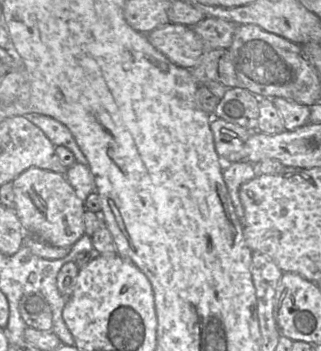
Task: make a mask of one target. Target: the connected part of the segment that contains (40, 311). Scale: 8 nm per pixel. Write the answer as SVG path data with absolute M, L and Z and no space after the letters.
M40 291L24 292L19 301L19 311L28 327L41 331L52 330L52 311Z

